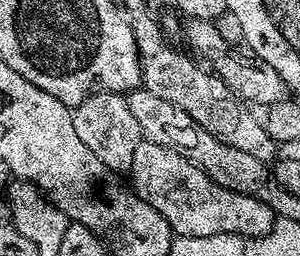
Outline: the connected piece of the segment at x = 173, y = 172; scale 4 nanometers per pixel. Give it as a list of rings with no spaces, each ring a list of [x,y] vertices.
[[[143,139],[139,147],[135,147],[127,177],[137,197],[150,207],[155,207],[155,211],[167,219],[178,237],[232,233],[244,237],[262,237],[270,233],[275,220],[267,203],[259,203],[259,199],[251,199],[251,195],[239,195],[239,191],[219,187],[219,183],[215,183],[215,179],[208,177],[198,165],[167,147],[159,147],[159,143]]]

